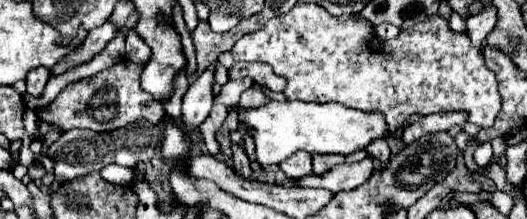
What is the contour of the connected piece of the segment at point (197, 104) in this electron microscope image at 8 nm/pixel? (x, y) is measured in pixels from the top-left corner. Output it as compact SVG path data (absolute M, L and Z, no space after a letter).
M215 63L187 89L187 93L183 97L181 123L189 133L199 129L199 125L207 119L207 115L211 111L211 105L213 105L213 91L211 91L213 73L215 73Z

